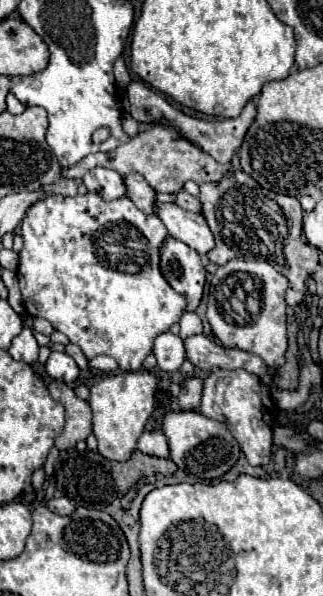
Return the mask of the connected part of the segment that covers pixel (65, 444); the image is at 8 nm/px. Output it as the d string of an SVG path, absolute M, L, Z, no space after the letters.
M51 382L49 392L55 400L65 406L65 428L63 434L55 440L59 450L75 448L79 440L85 440L91 434L91 408L87 400L75 396L75 392L65 382Z

